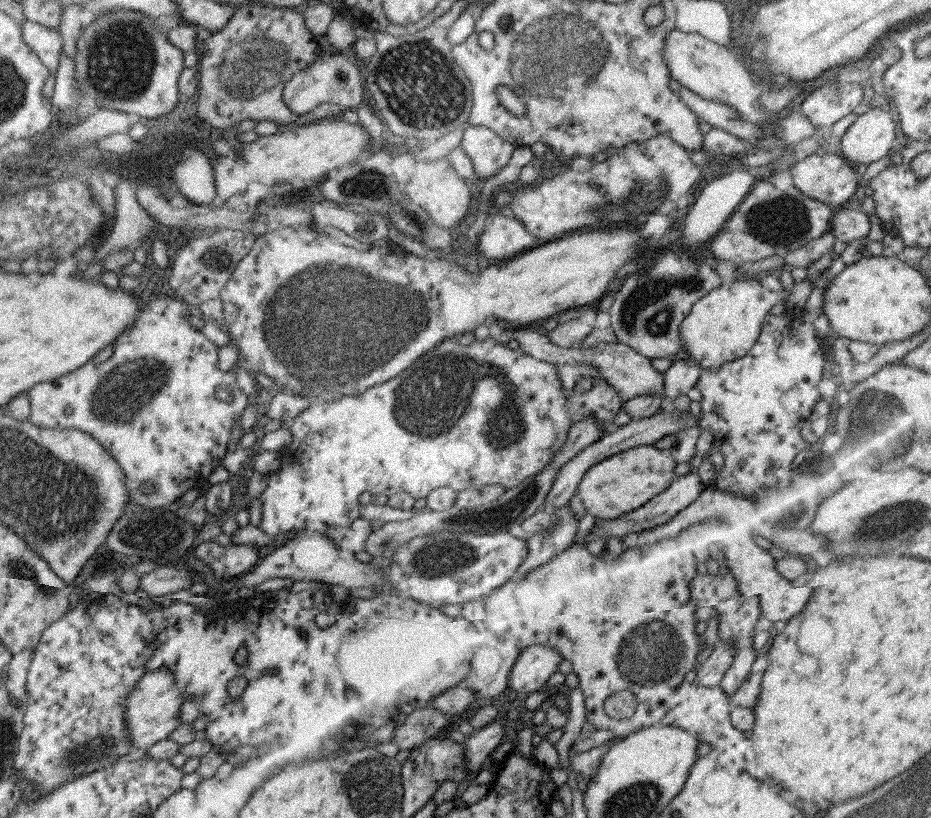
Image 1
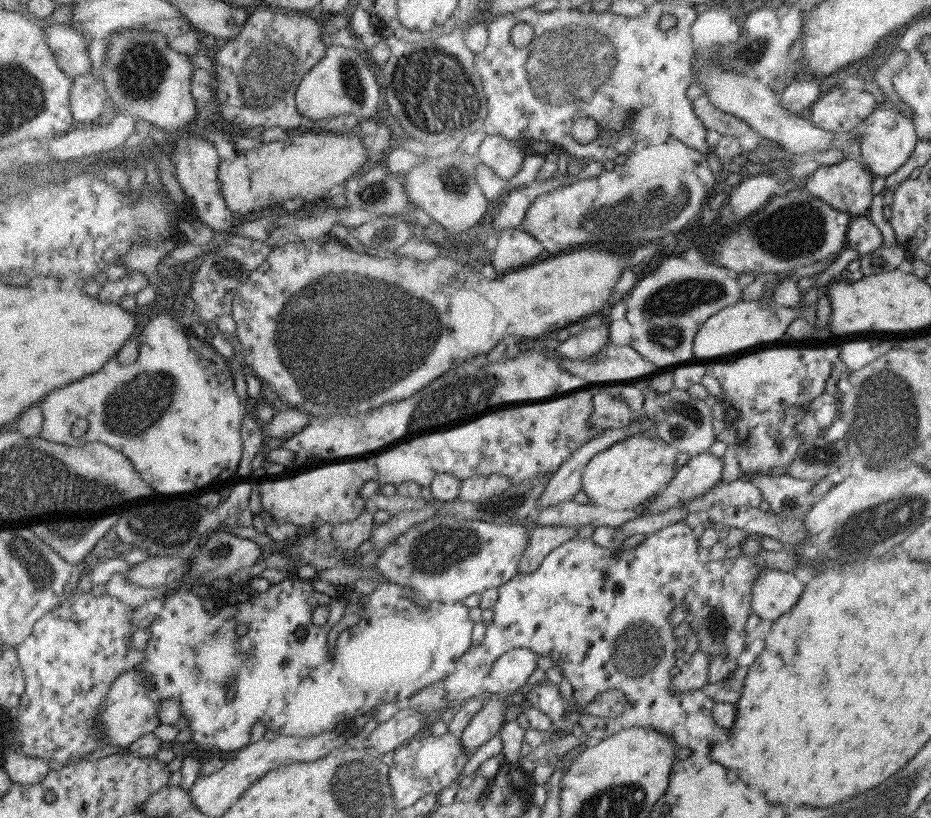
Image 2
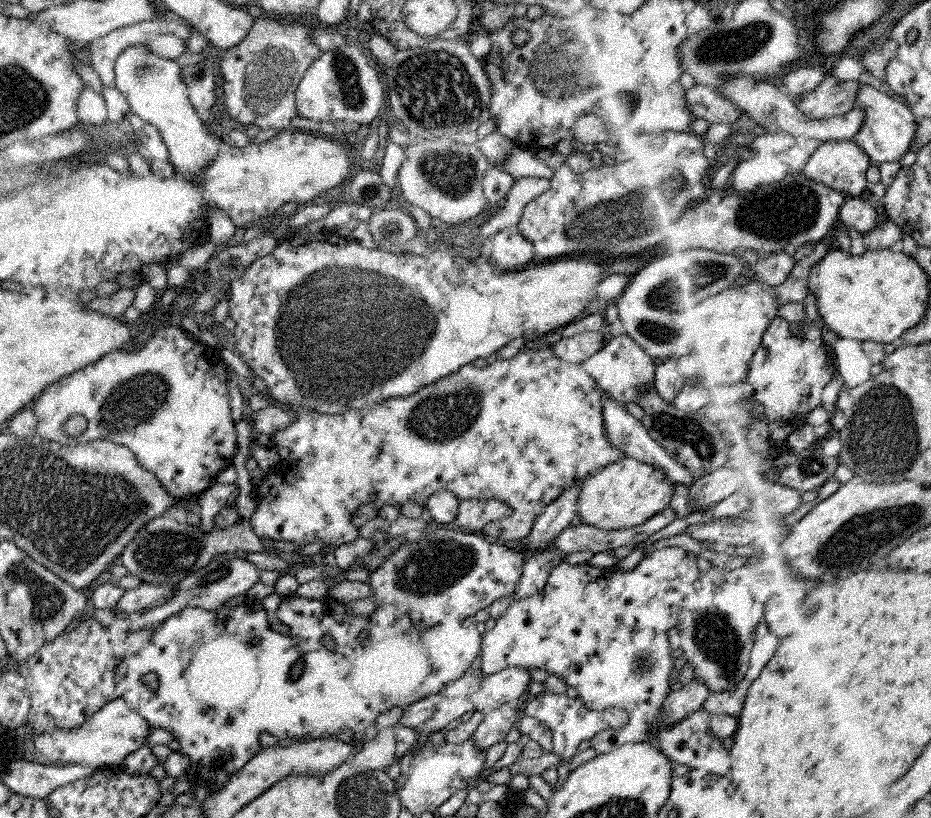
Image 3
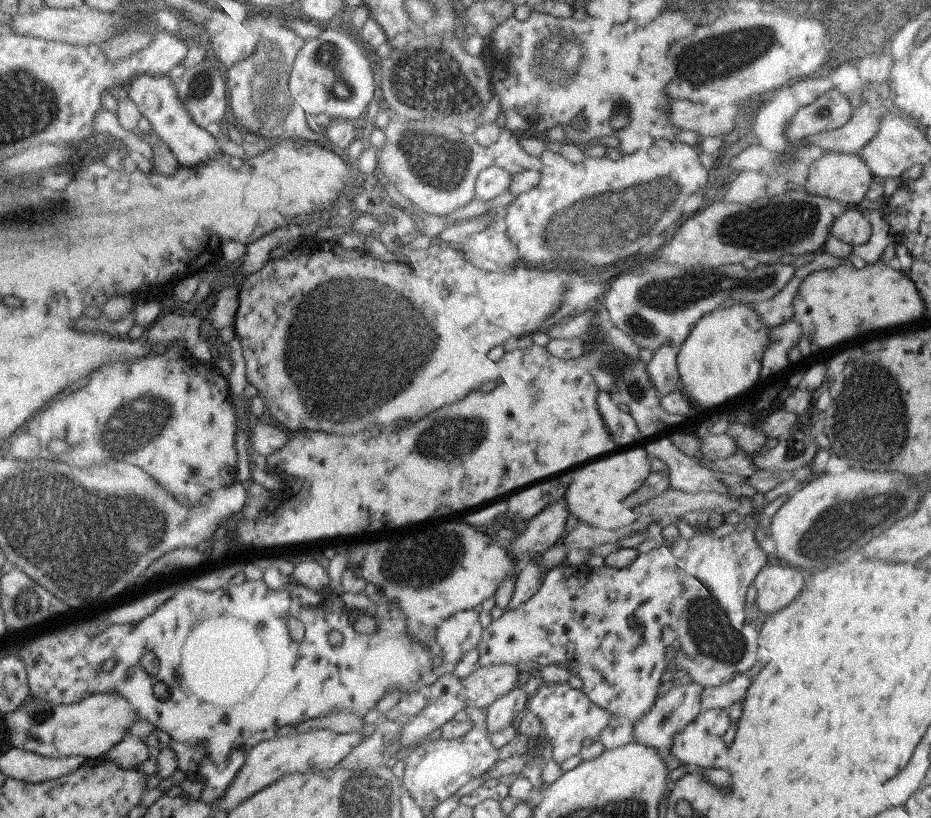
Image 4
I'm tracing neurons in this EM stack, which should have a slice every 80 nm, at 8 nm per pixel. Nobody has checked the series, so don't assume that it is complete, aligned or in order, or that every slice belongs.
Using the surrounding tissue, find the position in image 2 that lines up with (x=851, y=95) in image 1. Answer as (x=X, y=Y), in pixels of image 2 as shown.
(x=866, y=101)

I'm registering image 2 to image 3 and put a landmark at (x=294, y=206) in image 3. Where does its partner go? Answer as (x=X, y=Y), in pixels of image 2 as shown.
(x=294, y=210)

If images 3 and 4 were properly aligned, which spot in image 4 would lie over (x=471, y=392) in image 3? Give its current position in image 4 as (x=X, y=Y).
(x=481, y=407)

